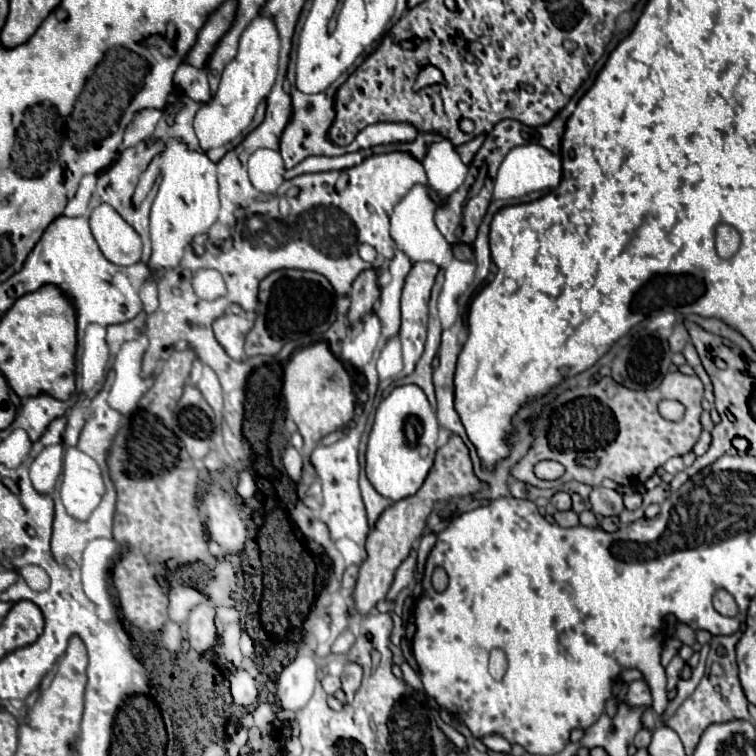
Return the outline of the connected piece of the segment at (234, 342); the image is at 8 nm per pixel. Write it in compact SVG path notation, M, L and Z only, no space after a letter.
M225 314L213 322L213 334L215 334L217 342L221 344L221 348L233 360L243 360L243 356L245 356L243 342L245 342L245 336L251 330L251 326L253 326L253 322L243 316Z

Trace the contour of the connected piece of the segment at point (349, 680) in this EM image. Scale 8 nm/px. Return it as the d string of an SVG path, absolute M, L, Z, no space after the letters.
M353 662L345 664L345 670L341 674L341 682L343 682L343 692L345 692L345 702L351 702L355 690L361 684L361 668Z

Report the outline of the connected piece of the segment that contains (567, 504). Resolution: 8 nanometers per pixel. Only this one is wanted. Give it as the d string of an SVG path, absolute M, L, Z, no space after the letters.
M557 492L553 498L551 498L551 504L557 508L557 510L571 510L571 496L567 492Z

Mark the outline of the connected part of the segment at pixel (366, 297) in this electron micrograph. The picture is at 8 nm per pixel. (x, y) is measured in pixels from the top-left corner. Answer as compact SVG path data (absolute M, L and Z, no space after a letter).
M365 270L355 278L349 300L351 300L351 306L349 306L349 312L347 312L349 322L361 320L361 316L365 316L367 312L373 310L375 302L379 300L377 272L375 270Z

